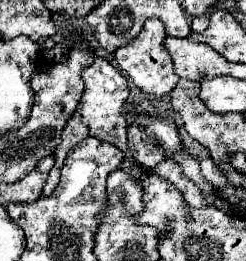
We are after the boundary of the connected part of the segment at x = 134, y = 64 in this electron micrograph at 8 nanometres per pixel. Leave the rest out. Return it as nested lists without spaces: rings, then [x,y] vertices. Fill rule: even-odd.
[[[148,19],[144,23],[142,33],[130,45],[126,45],[114,53],[116,63],[134,81],[134,85],[152,95],[166,95],[178,83],[178,77],[174,75],[173,71],[173,62],[170,61],[170,53],[166,53],[166,47],[162,47],[162,41],[166,37],[168,37],[166,25],[158,19]]]

